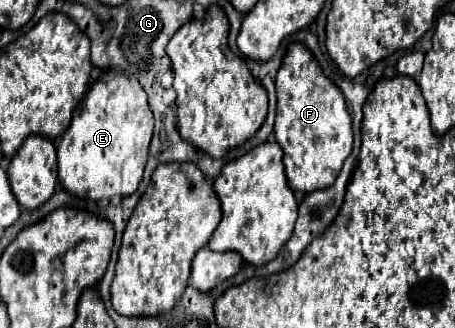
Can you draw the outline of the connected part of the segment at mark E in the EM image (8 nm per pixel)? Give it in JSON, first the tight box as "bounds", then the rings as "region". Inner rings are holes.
{"bounds":[57,73,153,201],"region":[[[115,73],[107,81],[95,81],[91,91],[85,95],[79,109],[73,113],[73,121],[69,129],[63,133],[63,139],[57,147],[57,163],[59,163],[59,181],[61,185],[77,195],[93,201],[111,199],[115,195],[127,197],[137,191],[139,181],[143,177],[143,169],[147,163],[149,141],[153,135],[153,113],[147,105],[147,93],[139,85],[139,81],[129,73]]]}

